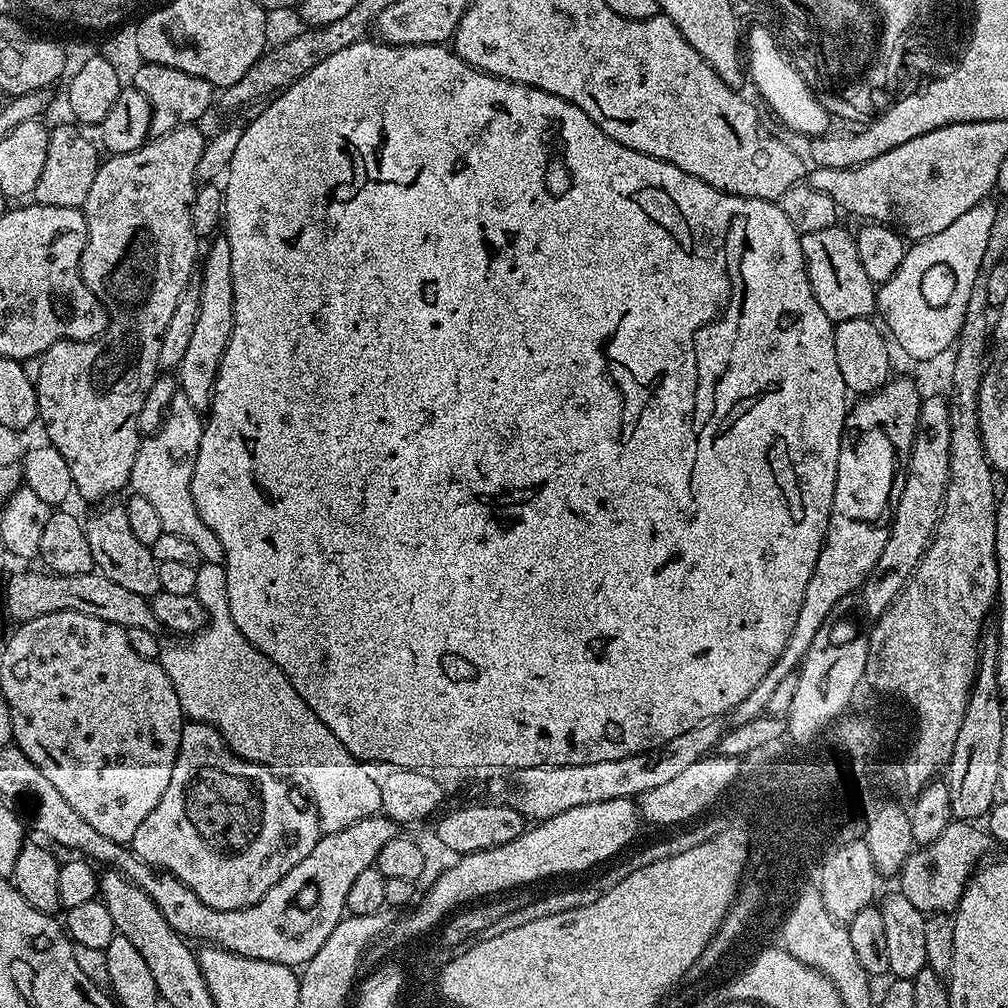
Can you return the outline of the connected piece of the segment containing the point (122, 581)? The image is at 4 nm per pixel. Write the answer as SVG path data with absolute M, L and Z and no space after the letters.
M123 503L112 504L109 508L94 513L89 520L83 521L83 526L88 543L88 555L91 563L96 563L93 564L95 571L110 578L110 582L118 582L118 586L126 586L126 590L145 598L151 598L160 591L160 565L152 557L151 547L134 538L134 530L130 530L130 518L126 518Z

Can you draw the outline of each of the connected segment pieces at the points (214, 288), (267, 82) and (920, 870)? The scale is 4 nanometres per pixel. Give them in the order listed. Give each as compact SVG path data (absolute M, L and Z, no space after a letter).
M219 235L204 269L199 269L200 305L198 318L194 321L194 332L190 334L190 342L186 346L186 354L182 354L182 362L178 369L179 391L190 398L190 406L201 414L207 413L212 406L212 391L216 388L216 375L224 357L226 346L230 342L230 334L234 326L234 278L230 270L230 242L227 235Z
M290 4L286 7L274 7L267 9L266 14L266 38L264 39L263 54L260 55L256 64L246 72L243 79L223 87L221 96L219 93L218 104L221 104L226 110L238 110L254 102L260 104L267 101L269 97L283 91L294 81L303 77L329 53L337 53L338 50L344 49L349 44L338 30L338 21L299 34L300 30L302 31L302 23L297 7Z
M953 818L946 826L946 830L942 830L939 838L934 838L932 844L913 851L900 869L898 890L903 896L910 898L910 902L914 902L914 906L918 906L920 912L925 914L955 913L965 886L981 863L980 855L987 850L988 844L990 845L989 837L981 829L980 833L976 827L975 823Z

